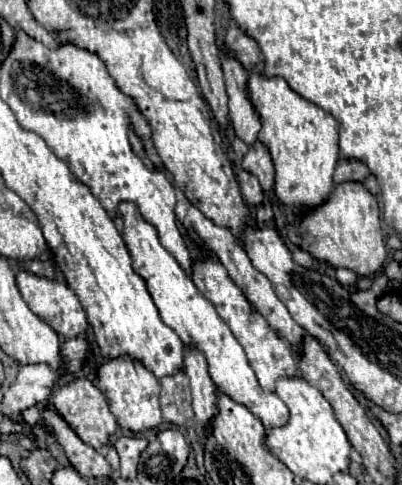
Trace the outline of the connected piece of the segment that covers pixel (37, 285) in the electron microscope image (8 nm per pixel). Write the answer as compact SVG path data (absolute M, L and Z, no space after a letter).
M18 269L16 271L16 285L22 293L22 299L26 301L26 305L48 325L52 325L52 329L56 329L56 333L60 333L62 337L80 337L86 335L88 331L88 321L86 321L86 313L76 297L76 293L72 293L72 289L66 283L60 281L50 281L46 277L34 275L26 269Z

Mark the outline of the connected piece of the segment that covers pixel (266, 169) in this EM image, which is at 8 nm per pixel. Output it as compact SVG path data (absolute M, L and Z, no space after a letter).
M254 141L248 149L248 153L242 159L242 167L258 177L264 193L270 193L274 187L274 163L270 157L270 151L260 143Z

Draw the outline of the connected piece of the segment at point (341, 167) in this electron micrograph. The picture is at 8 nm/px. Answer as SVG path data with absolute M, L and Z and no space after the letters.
M340 159L334 171L334 183L344 181L364 181L370 175L368 167L356 159Z

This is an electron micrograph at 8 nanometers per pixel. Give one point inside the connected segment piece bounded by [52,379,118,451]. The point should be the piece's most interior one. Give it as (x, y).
(83, 406)

